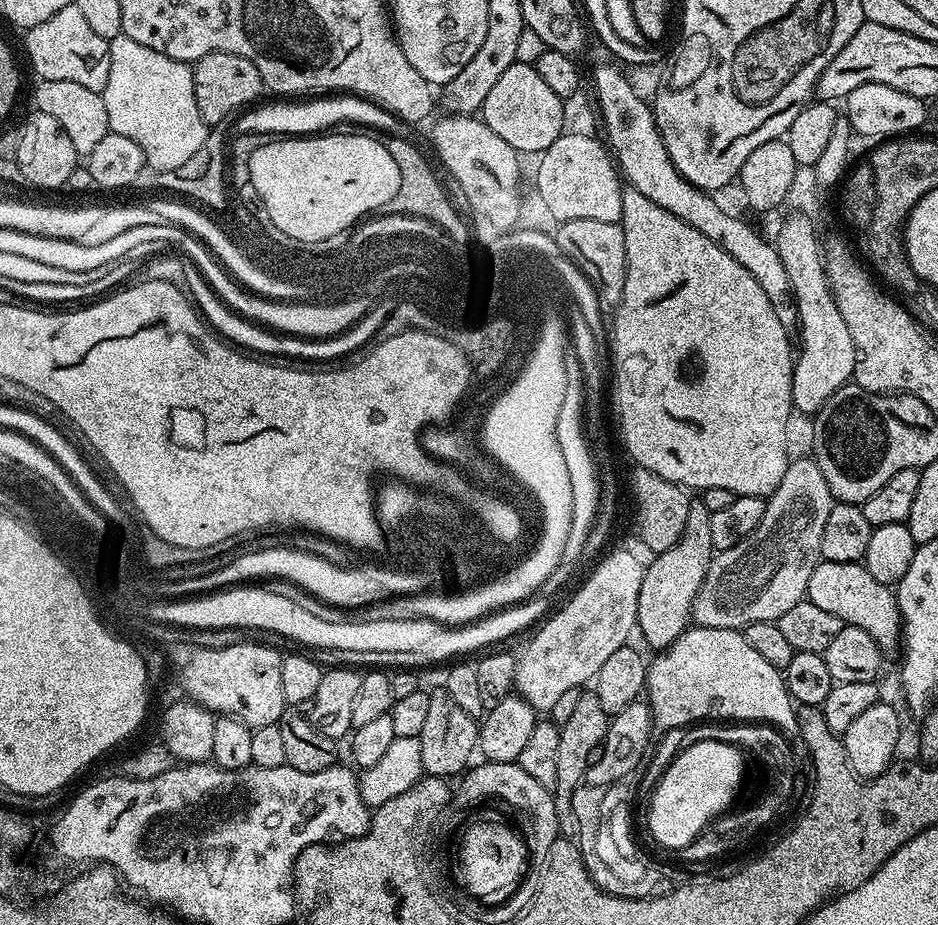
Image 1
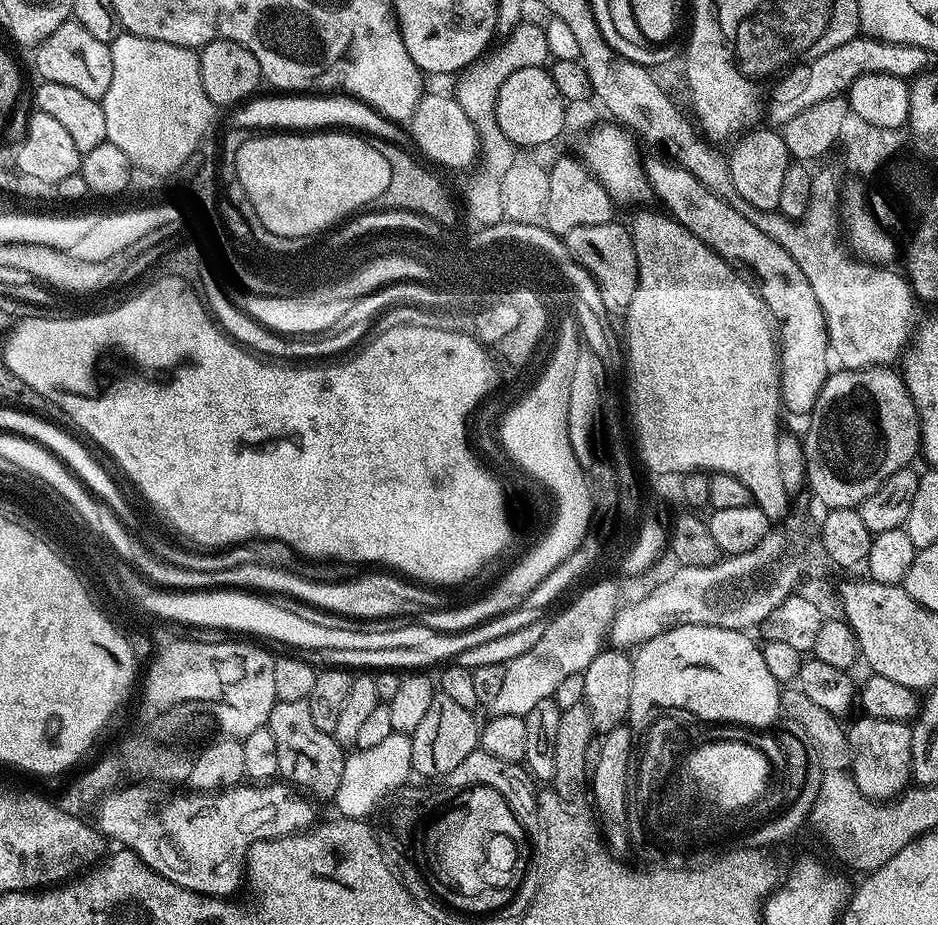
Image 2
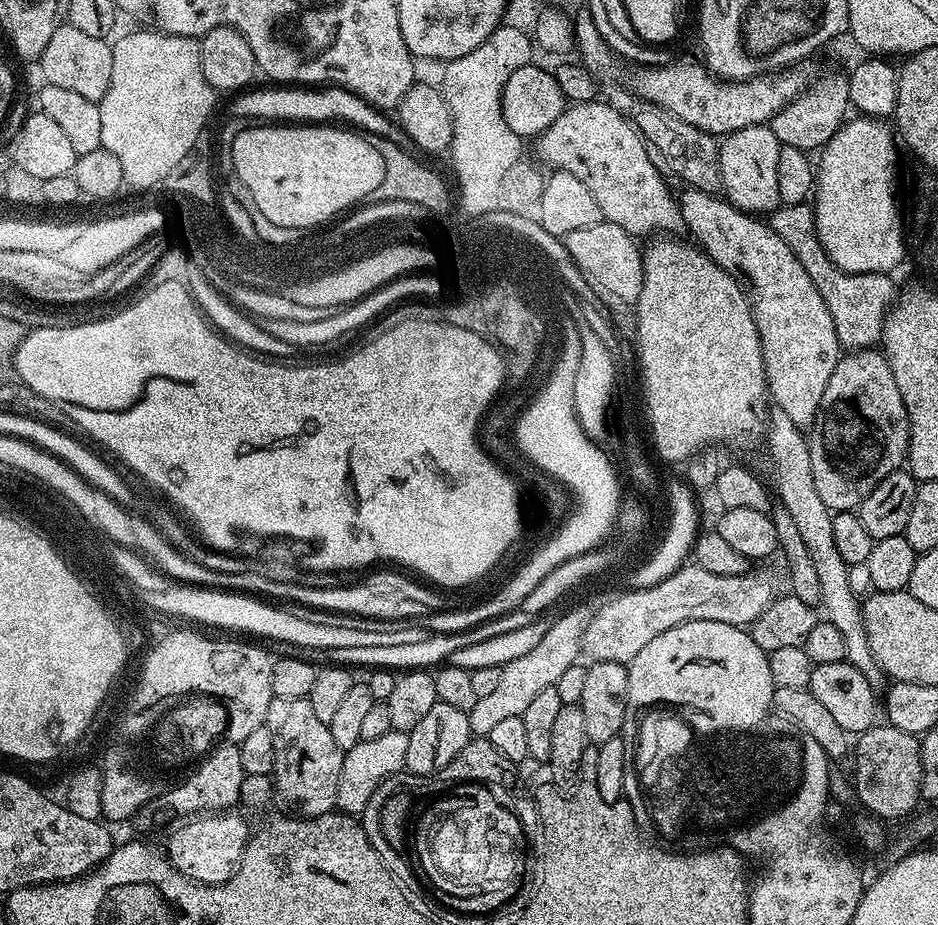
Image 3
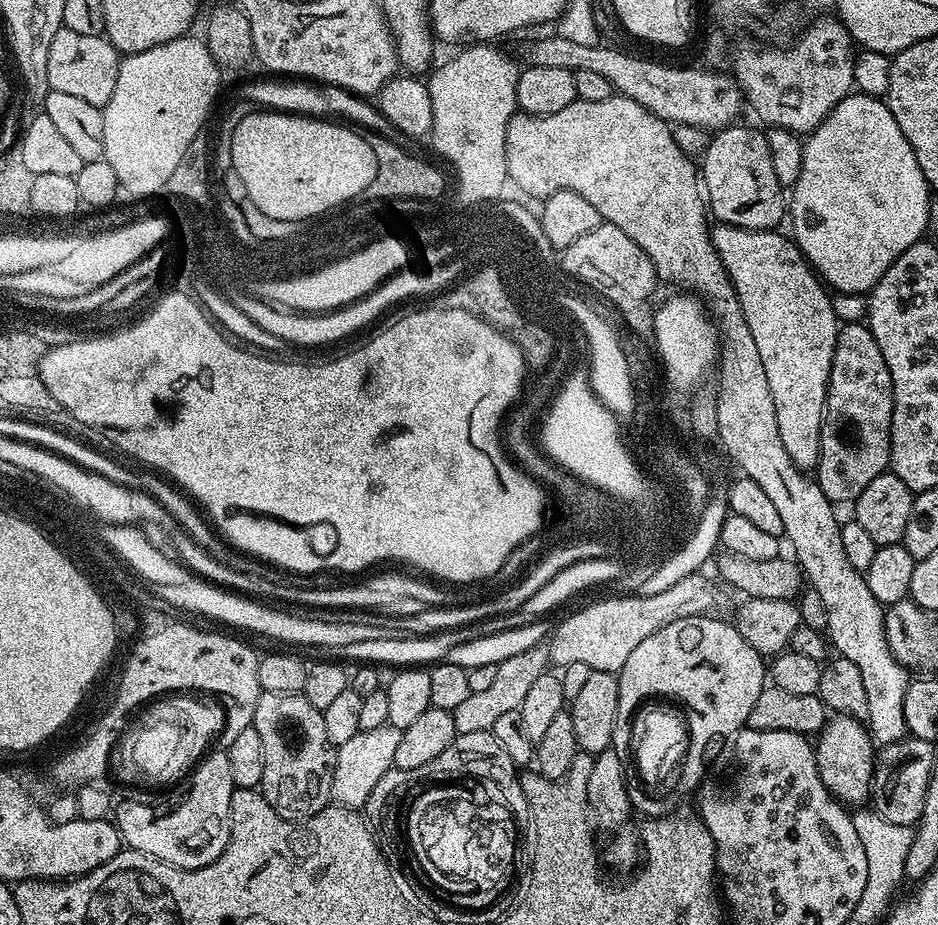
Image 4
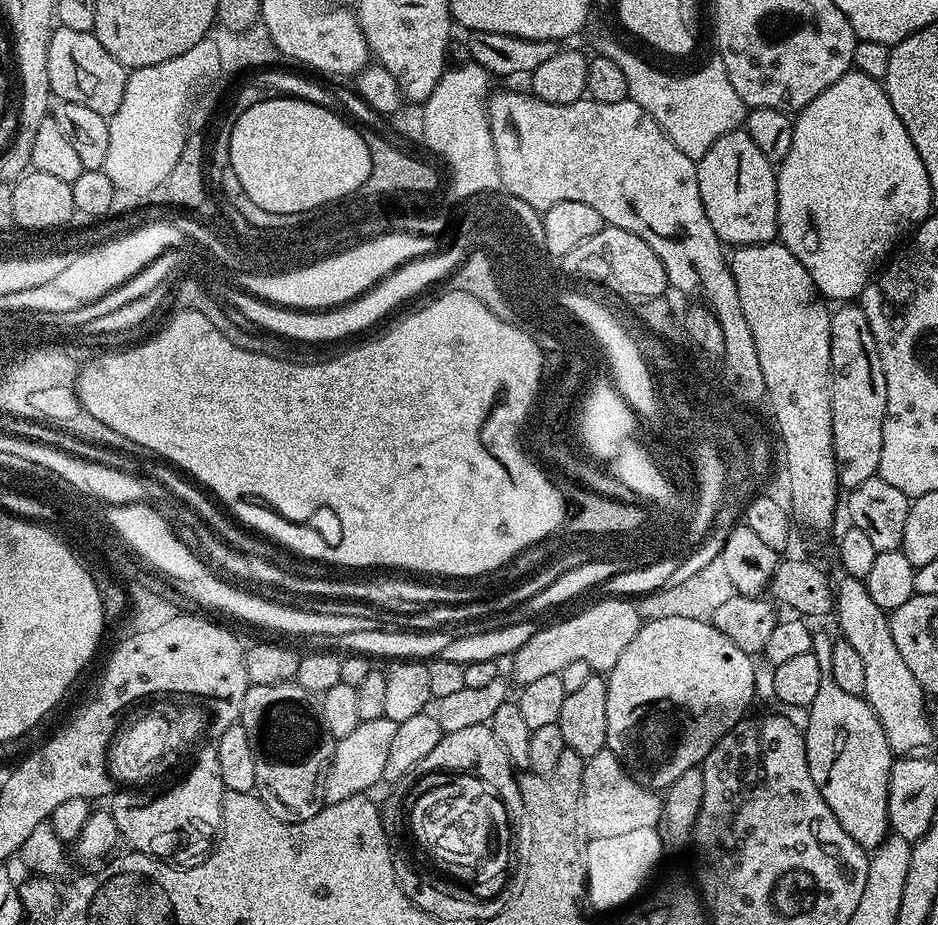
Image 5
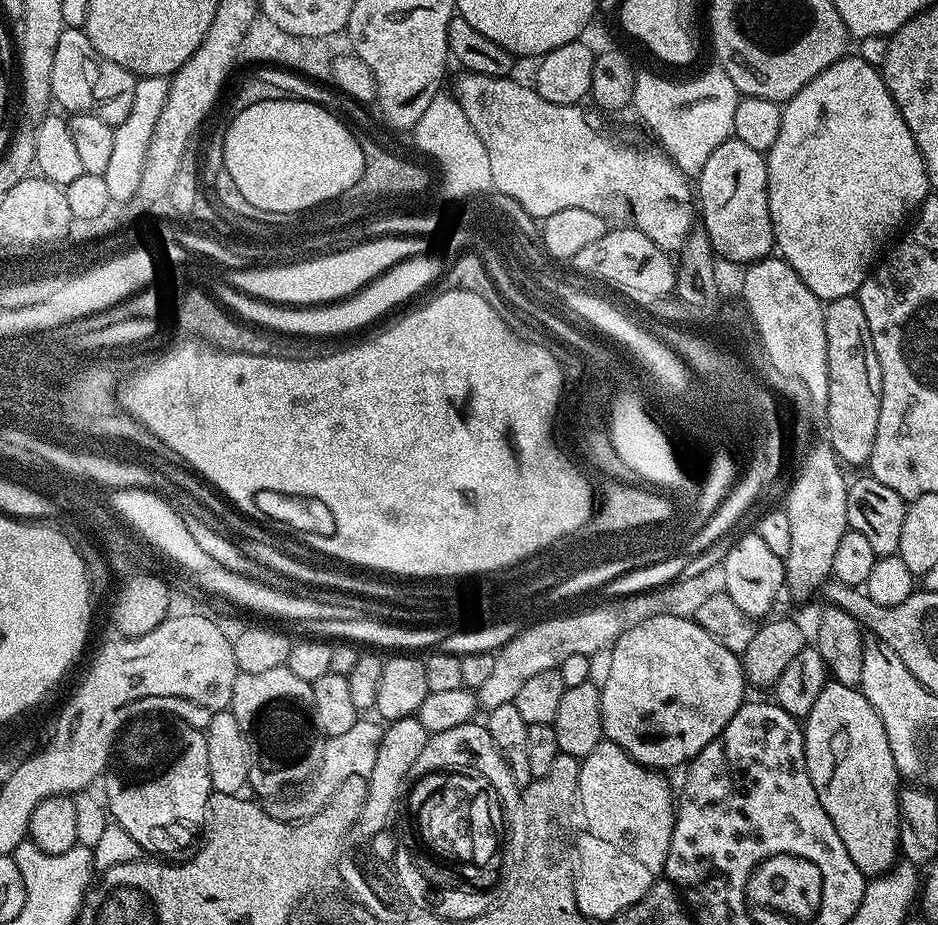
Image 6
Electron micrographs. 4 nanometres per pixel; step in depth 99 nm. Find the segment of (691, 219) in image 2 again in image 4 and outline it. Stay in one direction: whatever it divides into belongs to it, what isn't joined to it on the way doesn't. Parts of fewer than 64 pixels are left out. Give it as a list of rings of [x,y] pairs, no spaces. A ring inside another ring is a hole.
[[[717,223],[711,229],[714,250],[718,258],[722,258],[722,266],[730,278],[730,282],[736,291],[738,302],[742,306],[742,314],[746,318],[746,326],[750,326],[750,334],[754,334],[754,343],[758,345],[758,355],[762,358],[762,366],[766,369],[766,382],[770,382],[770,395],[774,398],[774,414],[778,414],[778,432],[782,434],[782,444],[786,446],[786,452],[798,467],[805,470],[815,469],[816,463],[820,460],[820,431],[824,425],[824,410],[828,402],[828,379],[832,369],[832,359],[834,358],[834,346],[836,345],[836,334],[838,331],[838,321],[832,309],[832,296],[829,289],[822,283],[819,275],[814,271],[811,264],[802,253],[795,240],[787,235],[779,236],[781,233],[776,230],[763,232],[762,230],[746,230],[738,226]]]

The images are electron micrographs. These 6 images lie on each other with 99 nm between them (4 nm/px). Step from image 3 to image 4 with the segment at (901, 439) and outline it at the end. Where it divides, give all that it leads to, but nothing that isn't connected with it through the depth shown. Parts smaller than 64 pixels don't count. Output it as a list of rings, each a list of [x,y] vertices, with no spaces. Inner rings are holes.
[[[844,322],[839,325],[834,346],[832,369],[828,379],[828,402],[824,410],[824,425],[820,431],[820,460],[814,469],[814,479],[822,494],[833,505],[841,506],[854,502],[878,478],[878,474],[889,471],[892,462],[892,379],[878,350],[874,334],[864,322]]]

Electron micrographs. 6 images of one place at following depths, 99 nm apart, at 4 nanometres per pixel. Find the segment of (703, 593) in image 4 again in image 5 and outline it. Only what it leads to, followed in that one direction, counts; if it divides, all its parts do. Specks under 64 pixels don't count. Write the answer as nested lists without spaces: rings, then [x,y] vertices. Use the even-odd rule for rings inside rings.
[[[604,598],[601,604],[592,604],[585,612],[580,612],[577,616],[572,616],[569,620],[560,620],[557,624],[552,624],[549,628],[537,627],[536,633],[524,646],[510,656],[512,662],[512,676],[517,680],[517,685],[523,686],[530,682],[535,682],[537,678],[546,678],[546,674],[558,674],[570,662],[582,662],[589,664],[597,673],[607,674],[612,671],[614,662],[622,658],[622,650],[630,646],[630,638],[638,634],[642,619],[636,613],[636,605],[628,598]]]

